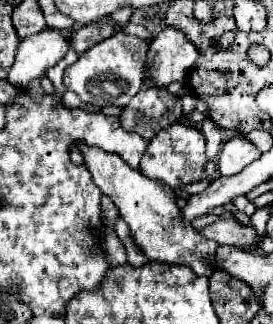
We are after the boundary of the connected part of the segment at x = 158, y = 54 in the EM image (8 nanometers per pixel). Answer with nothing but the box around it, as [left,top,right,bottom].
[146,28,198,88]

